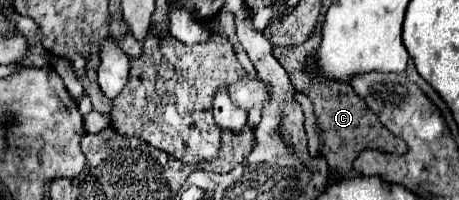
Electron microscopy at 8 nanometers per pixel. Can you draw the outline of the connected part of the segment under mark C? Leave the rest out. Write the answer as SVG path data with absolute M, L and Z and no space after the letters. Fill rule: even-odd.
M313 32L311 38L307 38L305 44L301 46L291 46L291 48L273 48L273 56L281 62L281 66L287 70L293 86L297 92L305 94L313 102L313 110L317 116L317 122L323 130L323 148L321 154L325 156L331 176L335 180L343 180L351 172L353 160L363 152L363 150L379 150L379 152L389 152L395 156L403 156L407 152L407 144L393 136L383 124L377 120L377 116L365 106L361 96L353 92L353 88L345 82L323 82L323 80L313 80L305 74L303 62L313 52L319 44L319 34Z

